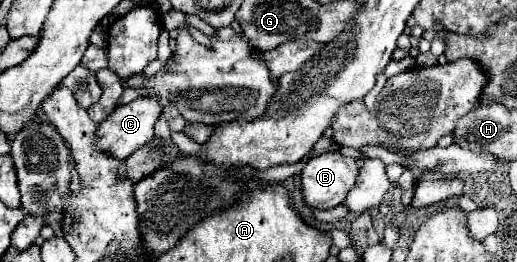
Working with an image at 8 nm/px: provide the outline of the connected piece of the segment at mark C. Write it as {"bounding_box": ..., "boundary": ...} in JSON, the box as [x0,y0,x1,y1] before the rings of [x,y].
{"bounding_box":[97,96,161,158],"boundary":[[[141,96],[129,104],[119,104],[97,128],[97,148],[107,150],[115,158],[129,158],[137,148],[153,138],[153,126],[161,116],[159,96]]]}

